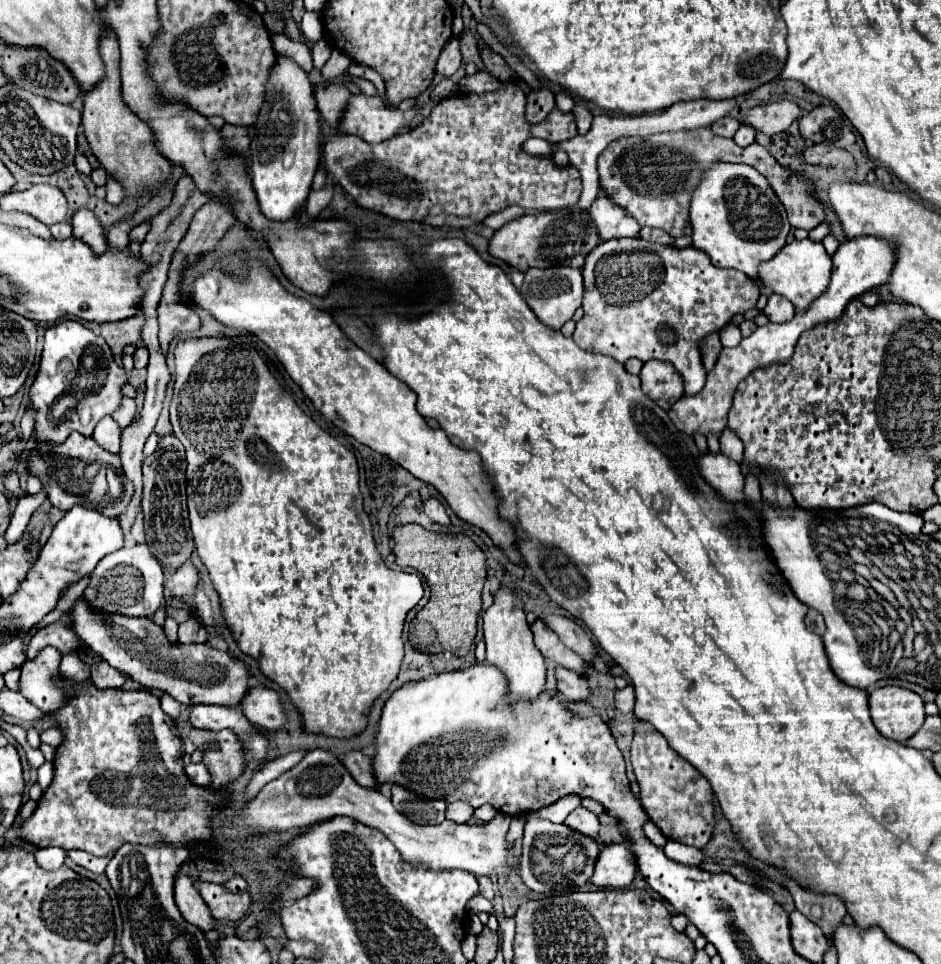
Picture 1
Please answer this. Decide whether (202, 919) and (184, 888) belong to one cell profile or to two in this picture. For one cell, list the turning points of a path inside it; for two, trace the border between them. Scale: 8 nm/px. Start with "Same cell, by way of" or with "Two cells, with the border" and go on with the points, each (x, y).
Same cell, by way of (195, 902)

